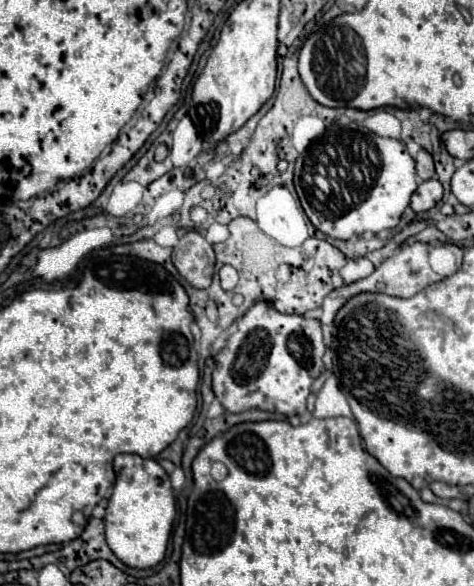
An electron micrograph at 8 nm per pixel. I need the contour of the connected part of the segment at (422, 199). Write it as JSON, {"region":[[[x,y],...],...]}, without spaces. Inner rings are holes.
{"region":[[[433,177],[433,179],[421,181],[411,197],[411,209],[415,213],[429,211],[441,203],[441,197],[443,197],[443,187],[441,187],[439,179]]]}

